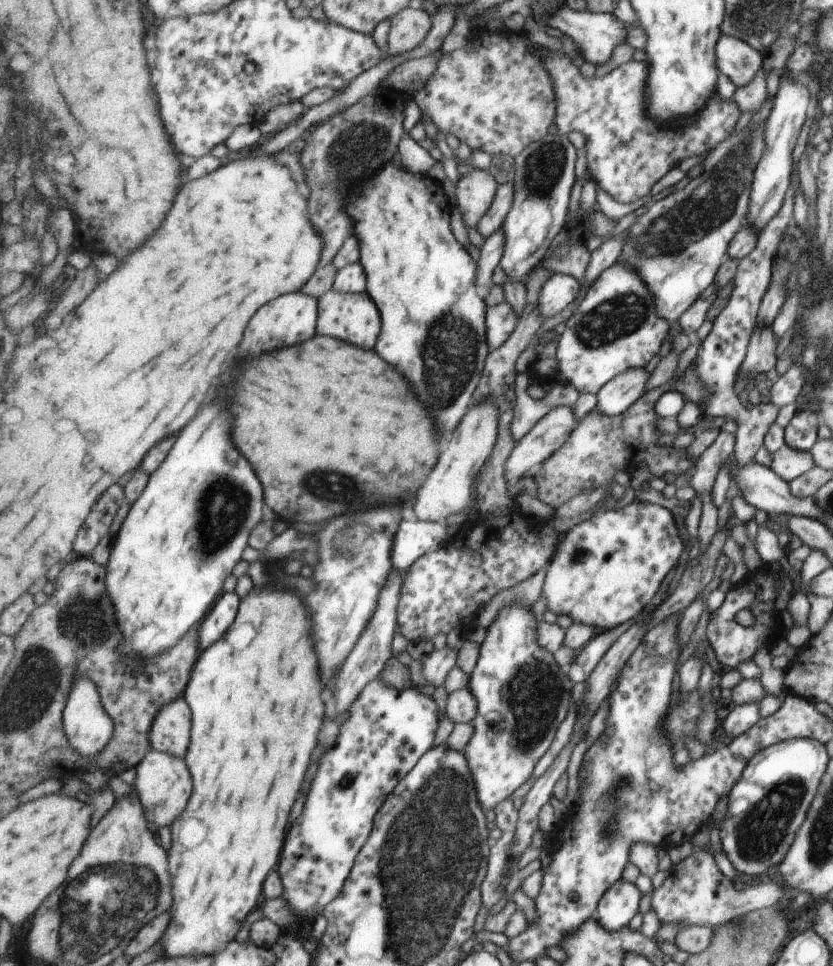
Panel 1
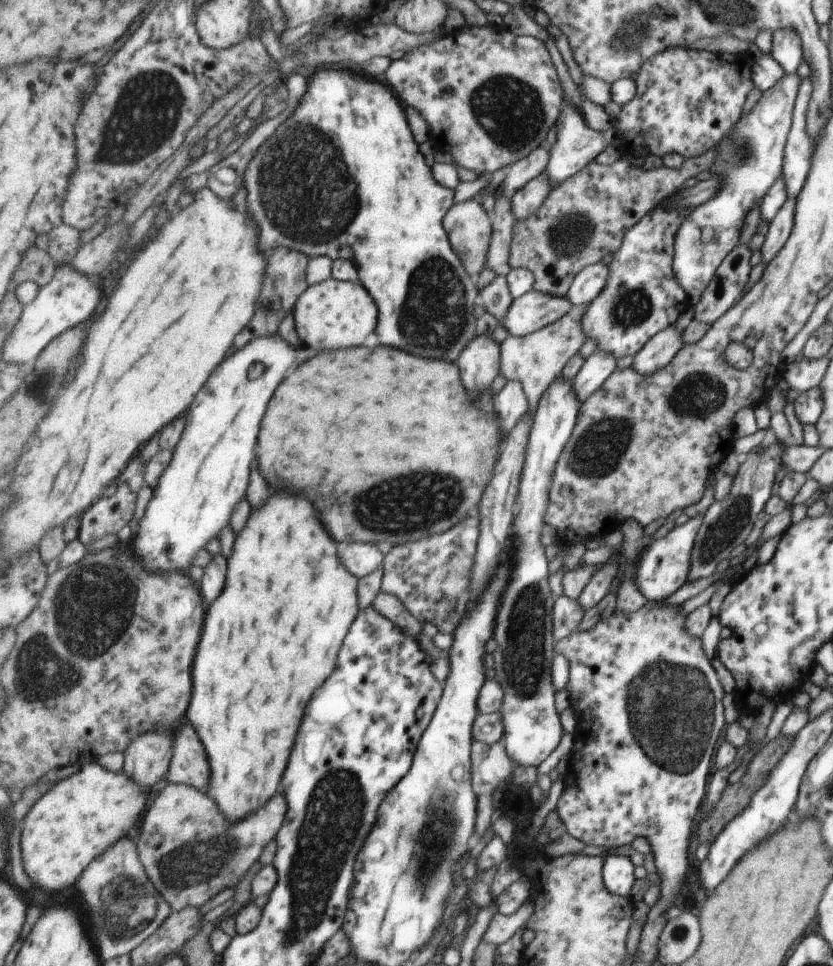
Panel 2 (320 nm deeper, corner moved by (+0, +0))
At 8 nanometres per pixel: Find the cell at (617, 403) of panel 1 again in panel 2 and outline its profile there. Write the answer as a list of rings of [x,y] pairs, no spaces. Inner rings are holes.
[[[675,325],[655,333],[633,356],[631,368],[640,375],[662,369],[682,348],[681,331]]]

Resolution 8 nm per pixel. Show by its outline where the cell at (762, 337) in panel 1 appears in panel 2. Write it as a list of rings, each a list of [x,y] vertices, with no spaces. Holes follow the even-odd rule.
[[[795,198],[785,199],[768,223],[765,239],[760,246],[761,262],[765,265],[777,254],[789,236],[794,219]]]

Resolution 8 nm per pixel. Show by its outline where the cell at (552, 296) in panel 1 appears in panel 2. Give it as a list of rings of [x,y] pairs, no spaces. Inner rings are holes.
[[[610,264],[589,265],[575,277],[567,297],[575,305],[591,304],[603,292],[609,277]]]

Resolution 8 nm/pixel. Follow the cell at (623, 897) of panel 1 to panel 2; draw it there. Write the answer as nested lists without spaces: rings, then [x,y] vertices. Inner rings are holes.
[[[607,855],[604,864],[604,881],[607,888],[620,897],[629,897],[633,884],[634,866],[624,855]]]

